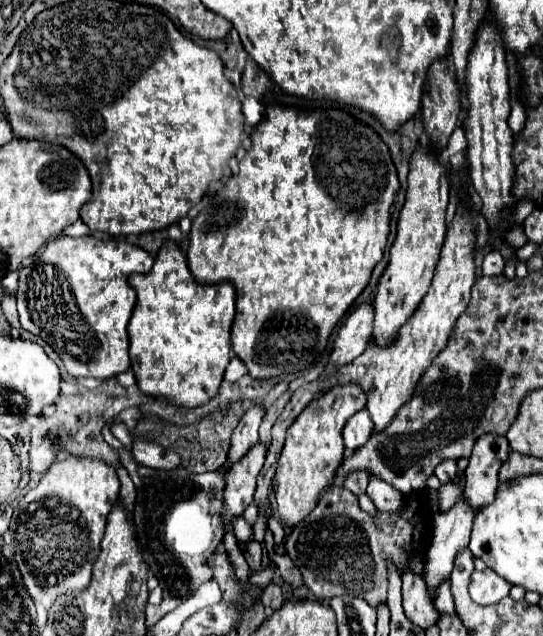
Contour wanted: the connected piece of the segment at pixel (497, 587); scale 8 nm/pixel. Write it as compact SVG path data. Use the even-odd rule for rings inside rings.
M475 570L471 576L469 594L473 602L481 606L489 606L503 600L509 594L509 588L511 584L505 582L501 576L497 576L493 570L483 570L483 572Z

